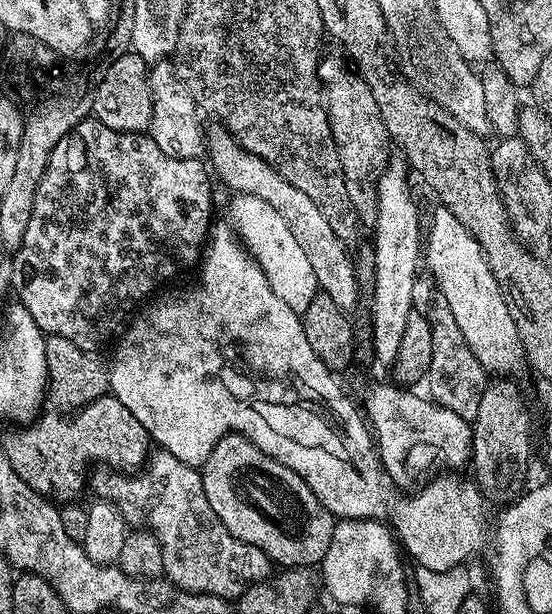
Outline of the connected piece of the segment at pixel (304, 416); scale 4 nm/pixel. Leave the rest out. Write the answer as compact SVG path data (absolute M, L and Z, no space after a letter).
M214 224L207 234L207 244L199 262L201 274L198 275L197 282L190 289L177 289L174 293L162 292L160 295L154 296L128 322L127 328L120 334L120 337L122 336L121 342L119 342L119 337L116 342L116 345L118 344L117 350L113 353L113 365L108 366L109 388L112 396L117 397L119 403L123 403L123 407L127 407L127 411L131 411L131 415L135 415L135 419L139 419L139 423L143 423L150 438L160 448L175 455L175 459L179 459L179 463L200 467L211 455L211 451L215 447L215 443L219 443L219 439L223 439L229 433L243 434L248 441L255 443L255 447L259 447L259 451L263 451L271 459L283 463L283 467L291 467L291 471L295 471L295 475L299 475L303 479L303 483L307 483L307 487L311 487L315 499L319 499L319 503L323 503L323 507L327 507L327 511L333 514L334 518L387 522L389 529L395 534L400 548L406 554L409 552L418 561L416 564L420 568L455 569L464 566L466 564L464 561L471 560L473 553L483 552L485 544L489 541L488 507L490 508L490 506L487 504L485 494L477 488L472 480L460 481L457 478L460 476L457 475L434 476L432 479L426 480L416 491L410 493L398 490L397 484L389 478L387 471L381 465L381 459L377 455L375 438L367 428L366 418L363 416L358 402L356 405L341 390L340 383L333 378L336 377L334 370L328 369L323 363L323 359L319 359L319 355L315 355L315 351L311 351L311 343L307 343L307 331L302 314L291 311L291 307L287 307L287 303L283 303L283 299L279 299L279 295L275 295L271 283L267 283L267 275L263 275L257 260L241 244L232 224L224 224Z

